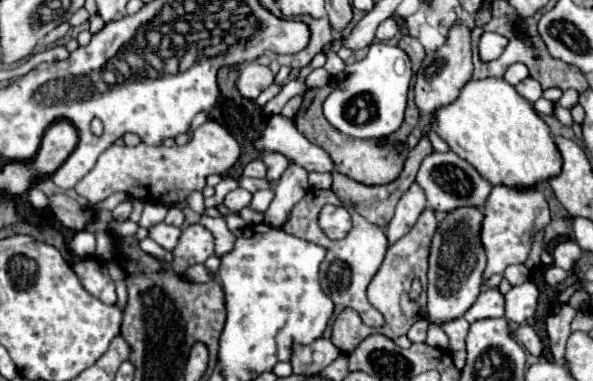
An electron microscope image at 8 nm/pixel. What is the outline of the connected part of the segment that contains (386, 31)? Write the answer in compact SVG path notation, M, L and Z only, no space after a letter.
M385 19L383 23L381 23L381 27L377 27L377 39L379 41L389 41L389 39L393 39L395 37L395 33L399 31L399 25L393 21L393 19Z

